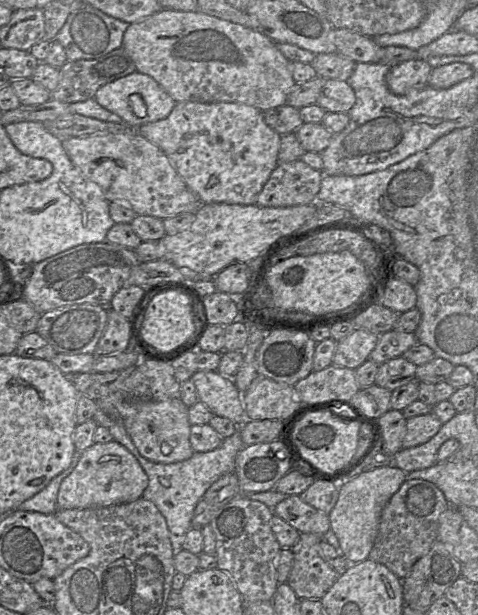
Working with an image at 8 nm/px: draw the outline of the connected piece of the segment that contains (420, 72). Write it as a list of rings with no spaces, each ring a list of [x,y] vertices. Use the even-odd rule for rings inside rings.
[[[421,58],[411,59],[390,67],[386,76],[389,90],[395,95],[406,95],[428,85],[430,64]]]

